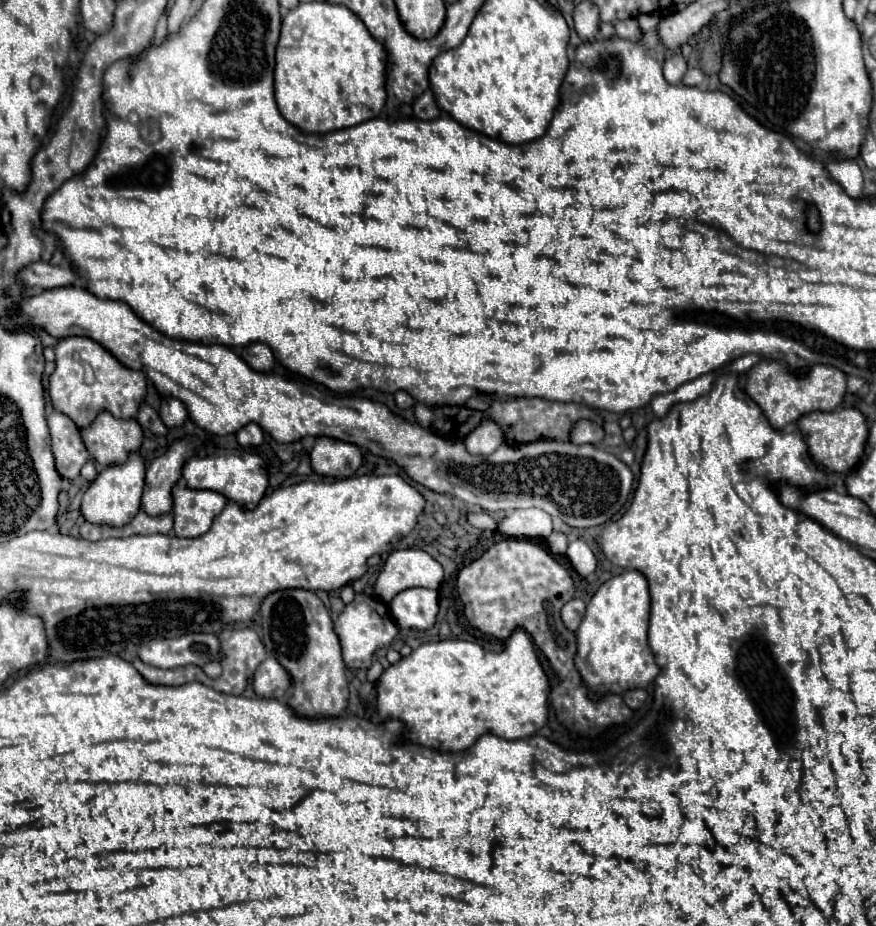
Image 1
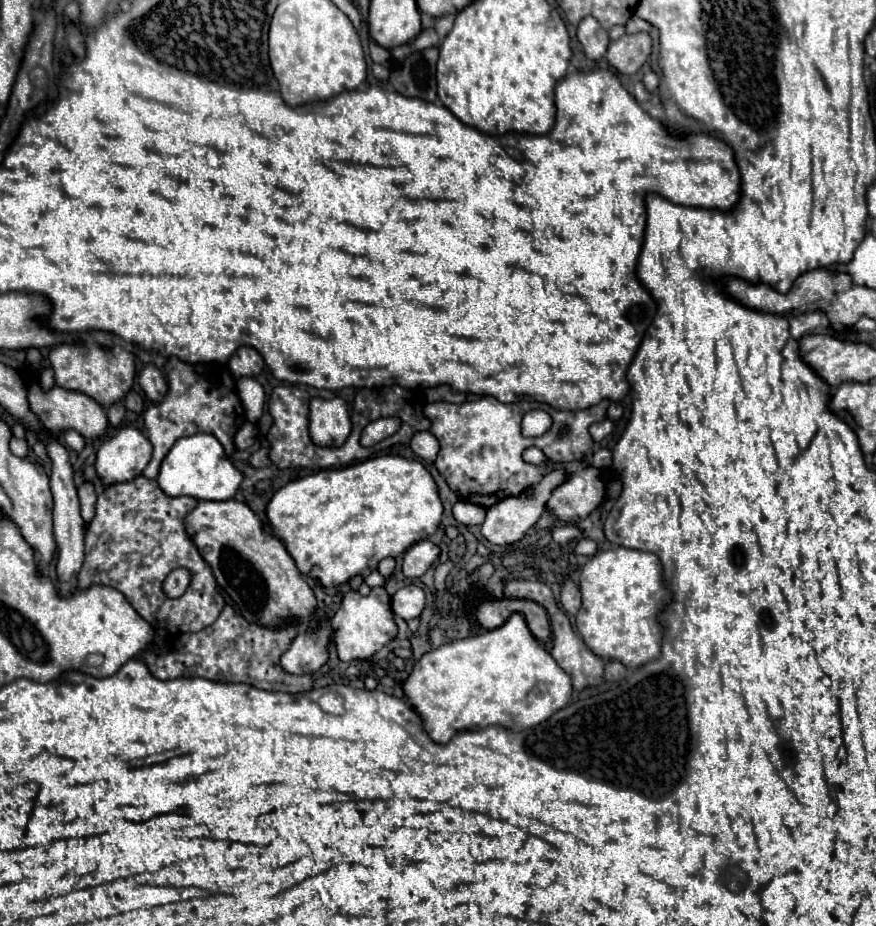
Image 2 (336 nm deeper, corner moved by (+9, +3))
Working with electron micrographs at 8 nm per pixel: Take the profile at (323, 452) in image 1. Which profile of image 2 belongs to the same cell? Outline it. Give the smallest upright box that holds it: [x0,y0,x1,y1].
[309,398,351,446]

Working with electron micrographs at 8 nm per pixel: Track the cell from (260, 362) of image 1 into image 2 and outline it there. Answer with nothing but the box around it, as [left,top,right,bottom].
[229,346,263,378]

